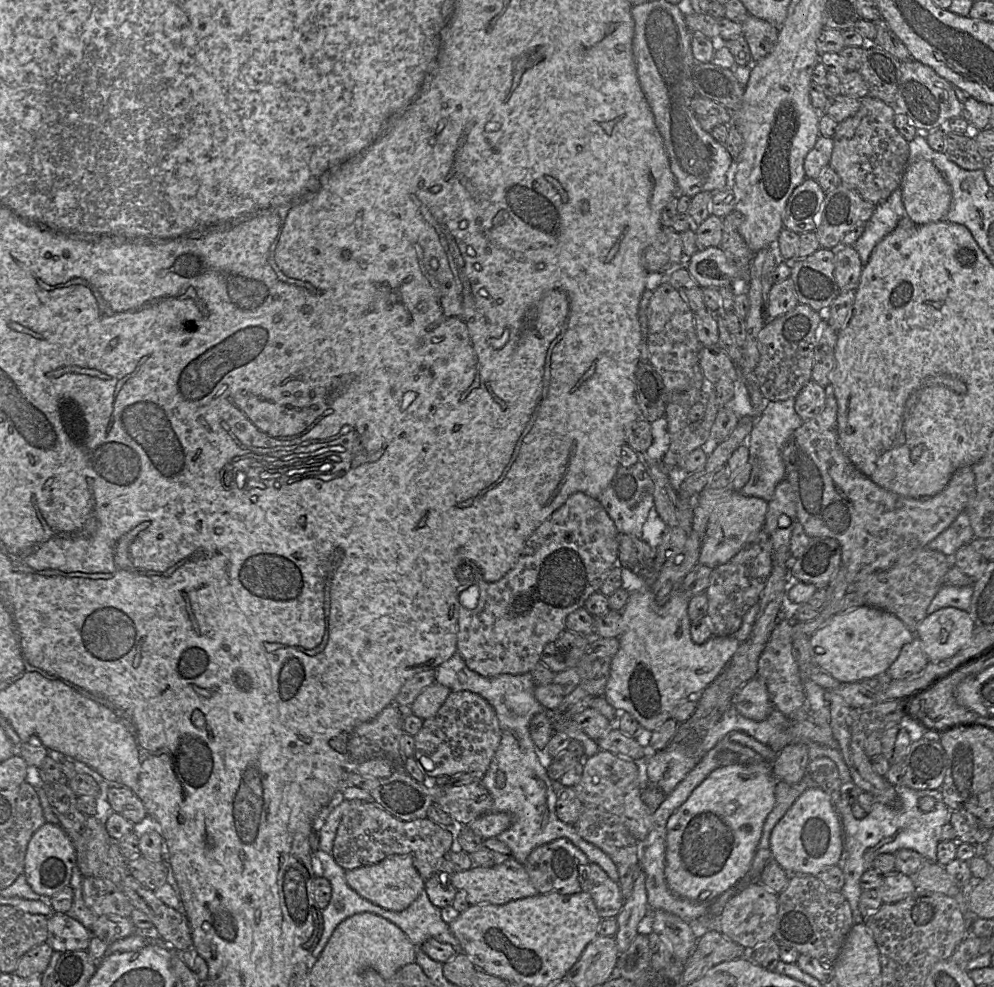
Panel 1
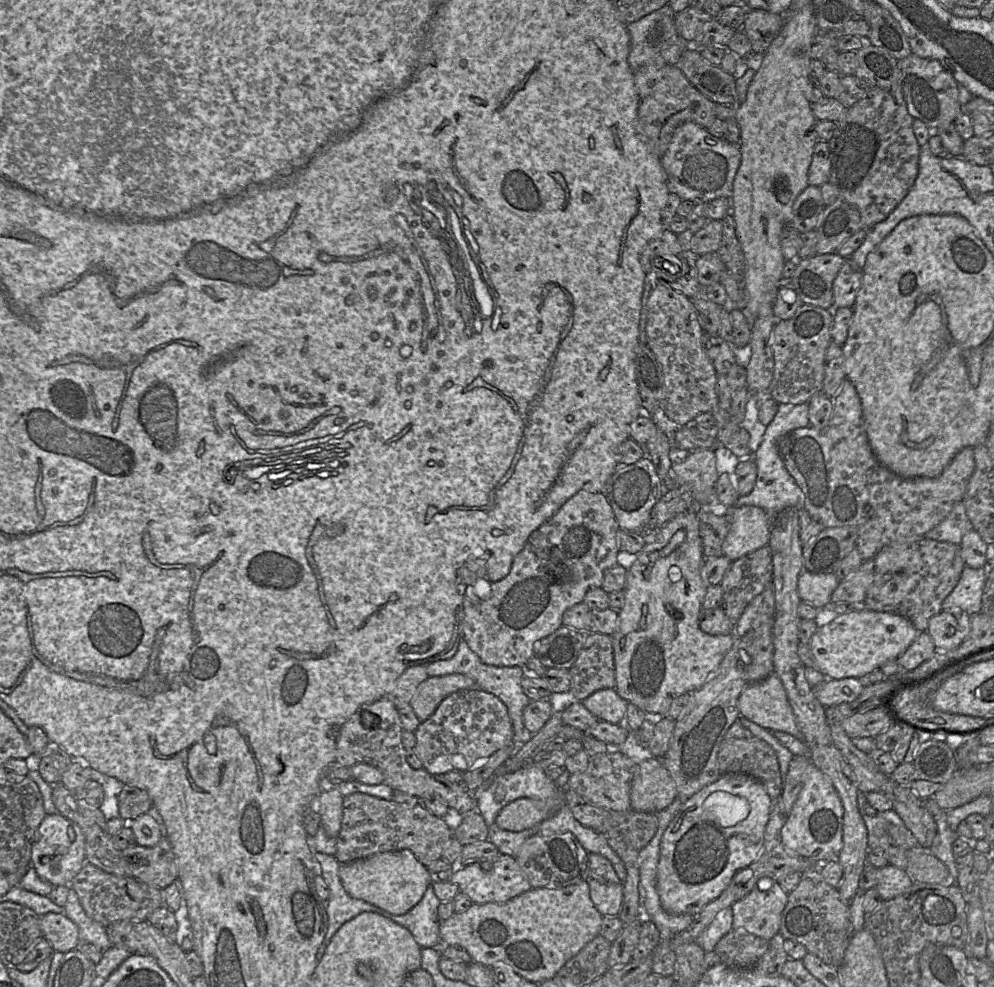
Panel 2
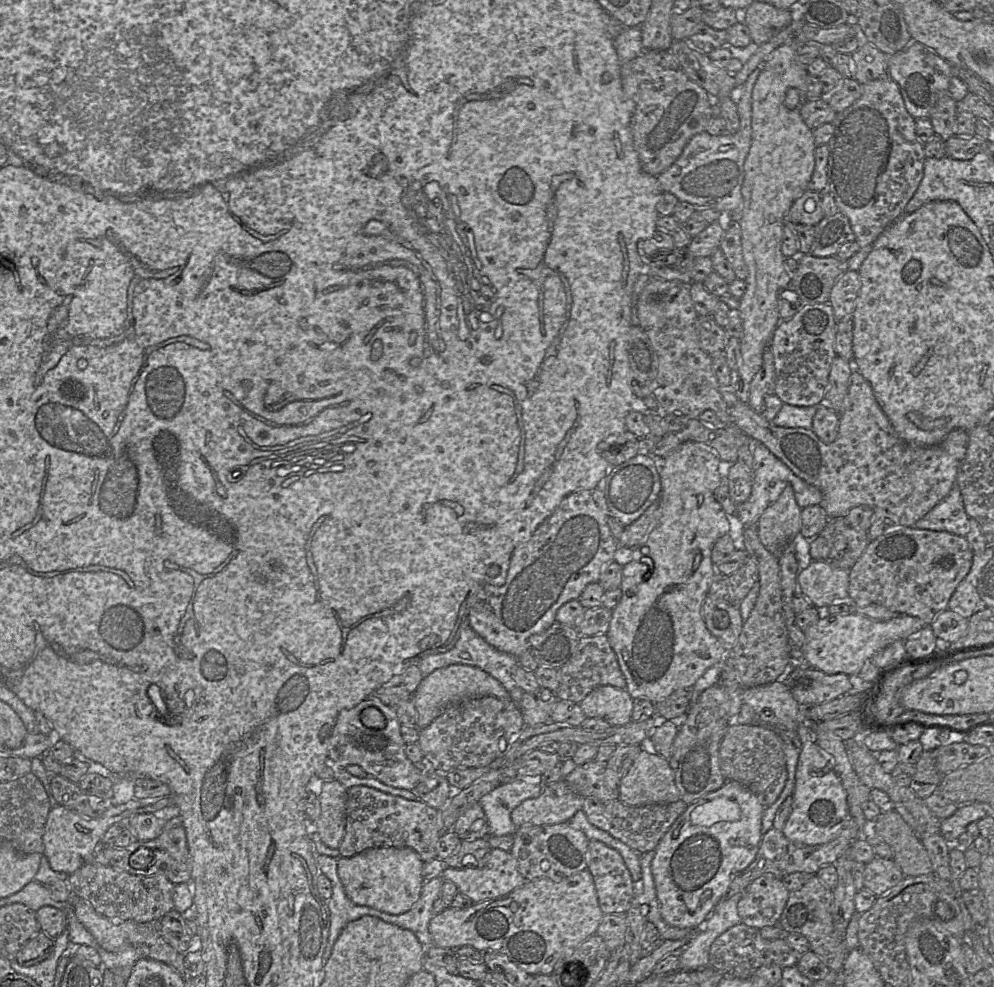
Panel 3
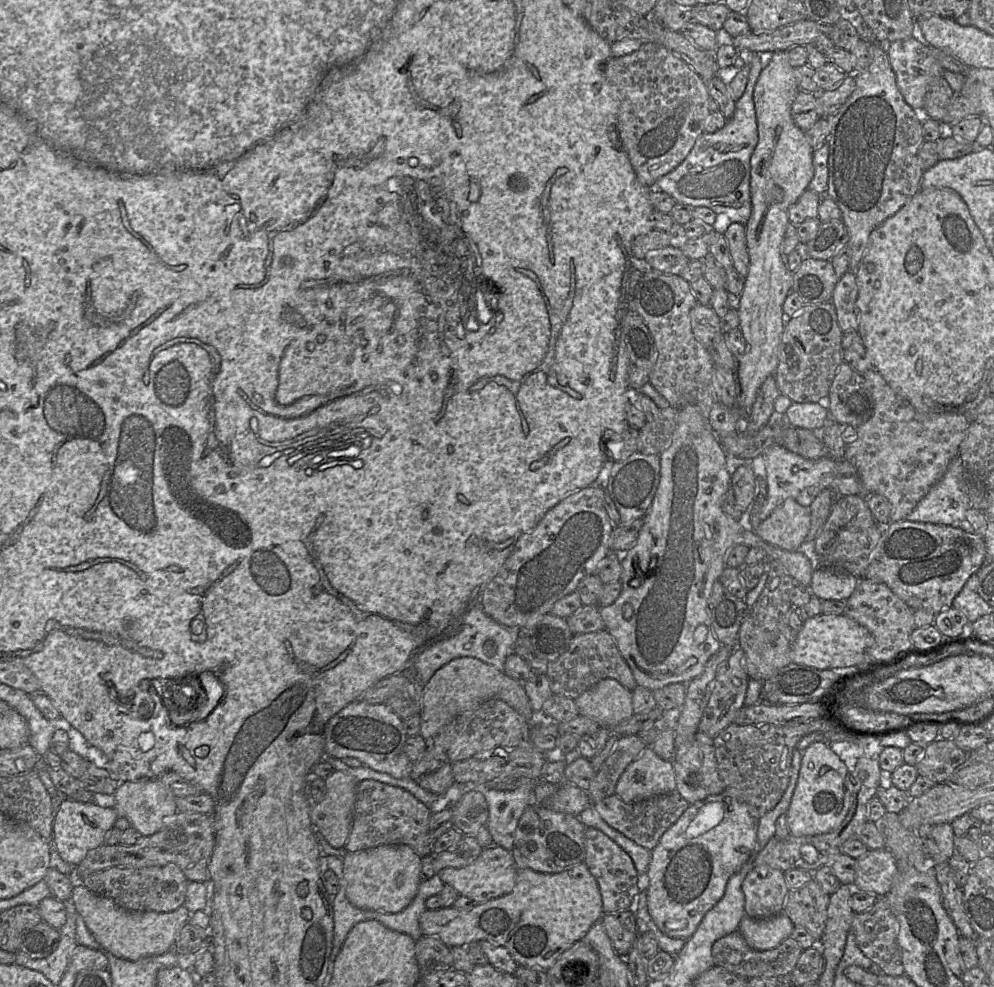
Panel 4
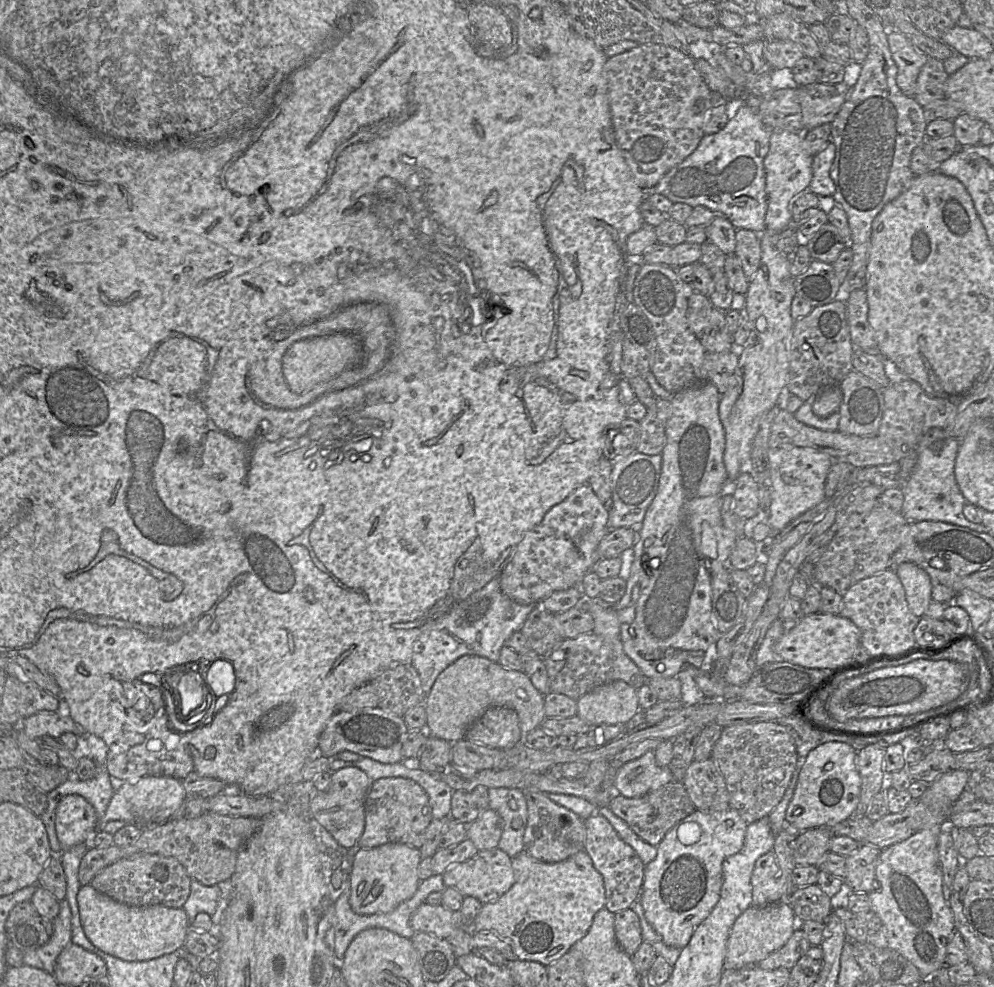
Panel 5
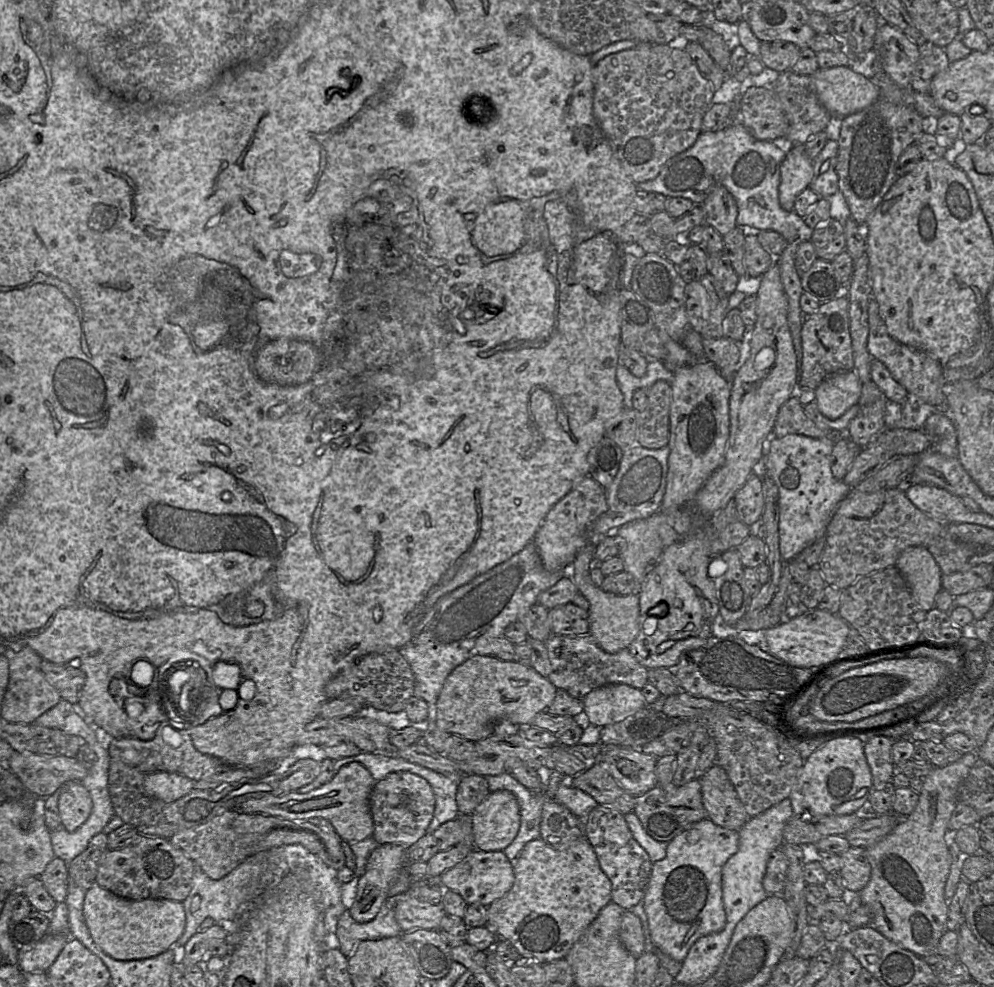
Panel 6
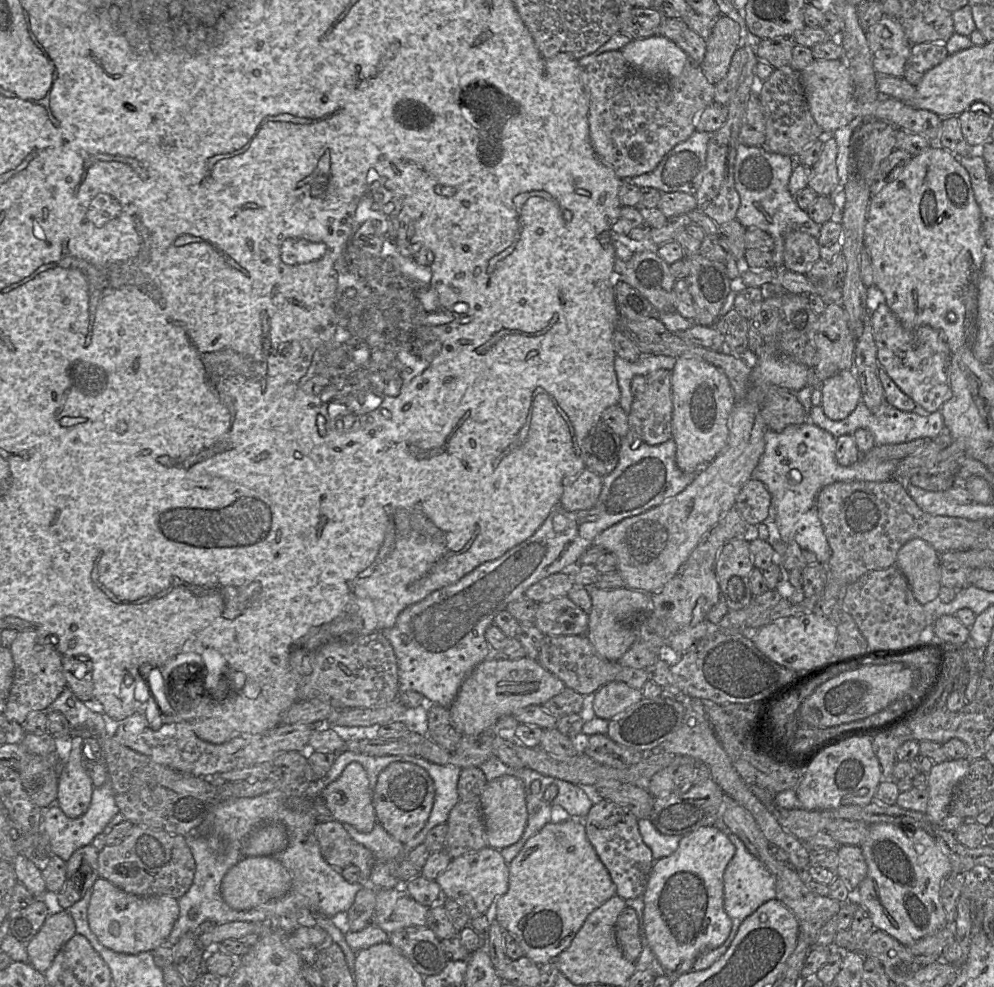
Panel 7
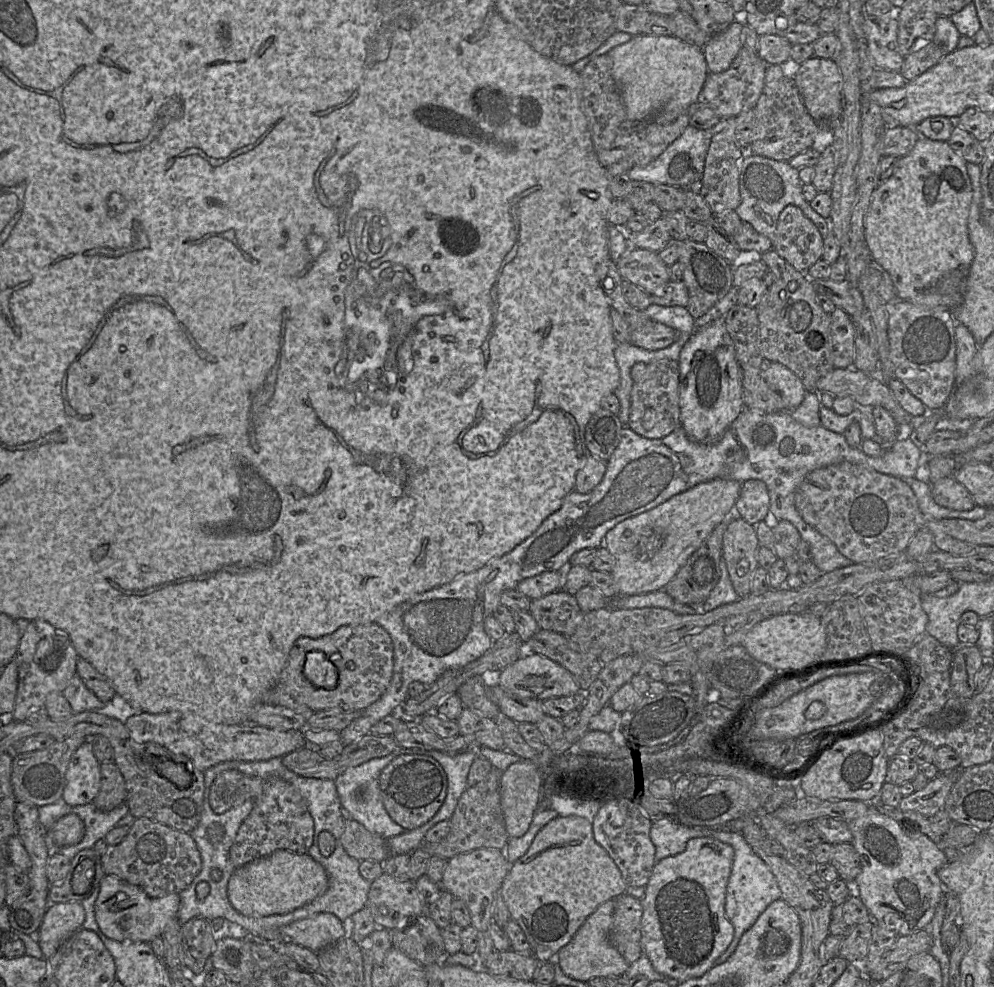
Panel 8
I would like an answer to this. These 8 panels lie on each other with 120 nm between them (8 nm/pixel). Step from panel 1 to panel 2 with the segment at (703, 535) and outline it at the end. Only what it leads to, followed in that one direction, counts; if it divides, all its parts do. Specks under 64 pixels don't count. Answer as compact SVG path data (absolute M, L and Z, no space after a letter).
M733 506L725 509L724 515L730 523L730 529L722 544L723 556L734 561L768 546L772 518L762 508Z

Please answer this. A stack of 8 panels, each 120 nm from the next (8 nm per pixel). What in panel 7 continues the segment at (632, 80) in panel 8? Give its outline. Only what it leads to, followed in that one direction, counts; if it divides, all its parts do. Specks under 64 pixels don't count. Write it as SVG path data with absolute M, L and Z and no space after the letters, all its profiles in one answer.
M659 34L633 39L620 52L633 71L655 79L679 76L686 62L690 61L673 41Z

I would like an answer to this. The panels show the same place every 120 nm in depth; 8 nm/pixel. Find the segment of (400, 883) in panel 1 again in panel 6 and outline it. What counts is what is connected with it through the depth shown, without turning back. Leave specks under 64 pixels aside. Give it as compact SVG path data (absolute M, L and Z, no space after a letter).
M381 844L371 852L350 908L356 922L367 923L377 916L388 899L390 886L406 864L407 850L399 844Z

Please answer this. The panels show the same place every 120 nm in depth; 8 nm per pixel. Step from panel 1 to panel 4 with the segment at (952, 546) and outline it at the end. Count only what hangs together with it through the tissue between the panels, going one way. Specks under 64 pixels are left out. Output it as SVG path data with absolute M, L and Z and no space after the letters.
M957 456L952 459L943 477L920 500L906 520L946 525L973 533L973 527L965 515L969 508L965 470Z

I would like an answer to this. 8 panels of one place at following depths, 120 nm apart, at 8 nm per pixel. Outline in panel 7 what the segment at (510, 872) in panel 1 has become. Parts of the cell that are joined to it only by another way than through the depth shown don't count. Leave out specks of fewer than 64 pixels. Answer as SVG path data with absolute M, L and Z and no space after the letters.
M486 846L452 859L435 881L442 890L443 898L456 900L463 905L471 920L483 914L491 915L495 901L508 891L509 864L505 862L500 850Z

